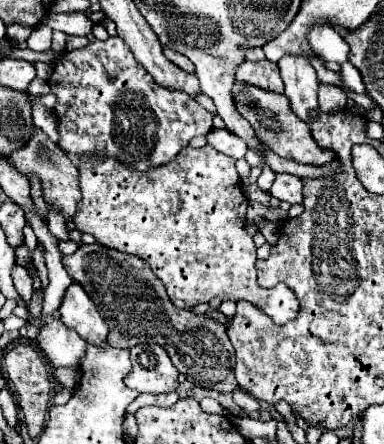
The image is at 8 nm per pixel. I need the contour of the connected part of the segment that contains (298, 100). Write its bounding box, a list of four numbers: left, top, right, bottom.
[278,55,318,119]

